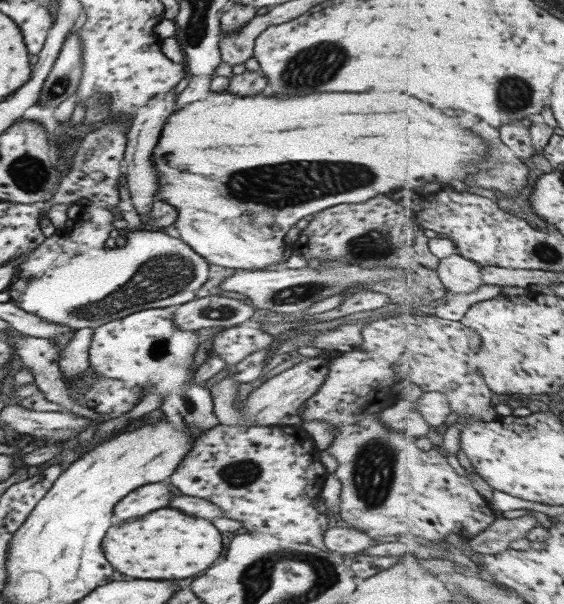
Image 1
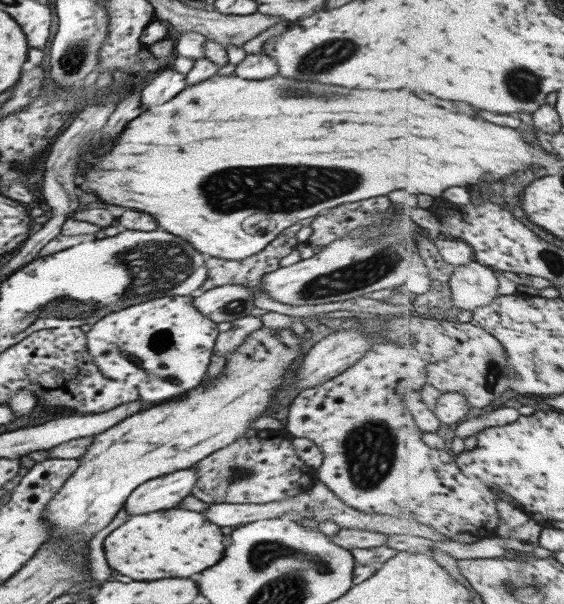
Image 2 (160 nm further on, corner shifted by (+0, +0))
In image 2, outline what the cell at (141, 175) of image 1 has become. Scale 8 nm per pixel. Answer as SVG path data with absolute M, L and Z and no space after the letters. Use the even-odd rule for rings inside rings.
M171 63L163 64L159 72L153 76L153 80L141 90L143 108L153 108L153 106L159 106L159 104L171 100L185 86L184 75L175 71Z

